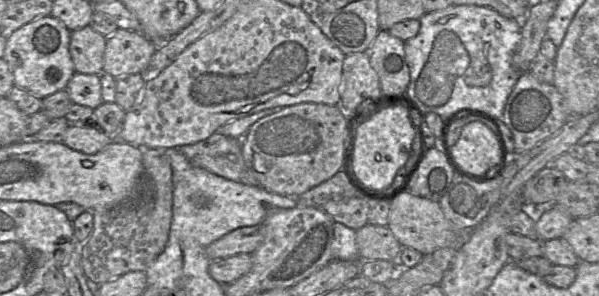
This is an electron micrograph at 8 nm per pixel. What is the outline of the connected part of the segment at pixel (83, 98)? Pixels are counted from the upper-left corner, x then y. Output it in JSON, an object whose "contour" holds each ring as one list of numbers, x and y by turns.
{"contour":[[75,72,64,90,67,90,73,103,90,107,93,110,104,102,100,75]]}

